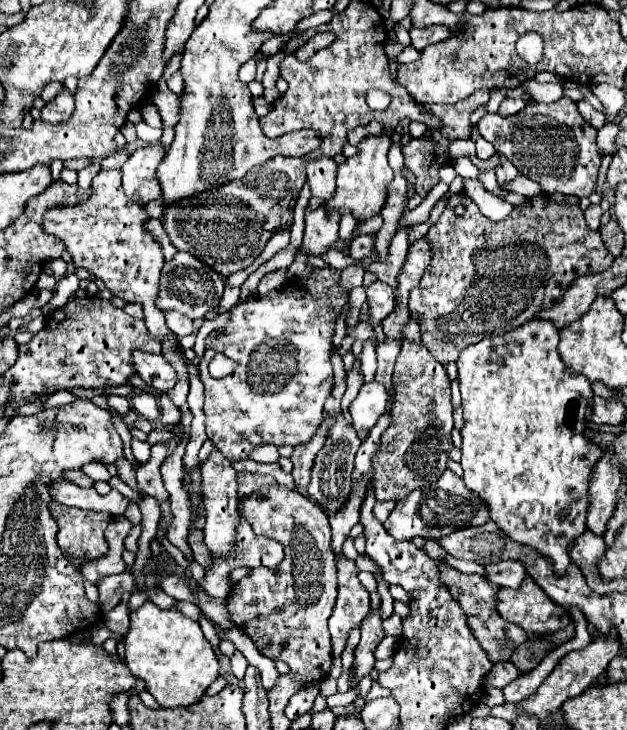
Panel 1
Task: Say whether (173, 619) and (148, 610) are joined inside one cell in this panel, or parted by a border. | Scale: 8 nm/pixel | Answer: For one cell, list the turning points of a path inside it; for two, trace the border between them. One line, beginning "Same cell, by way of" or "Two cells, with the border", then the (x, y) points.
Same cell, by way of (164, 616)

